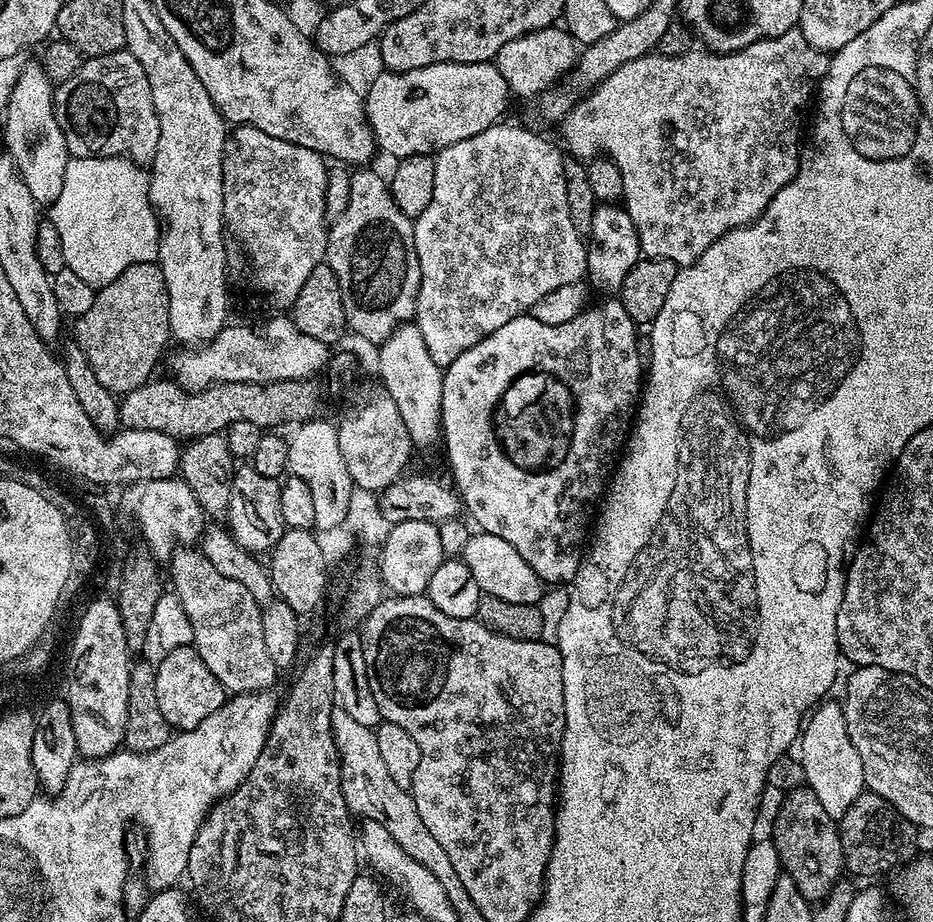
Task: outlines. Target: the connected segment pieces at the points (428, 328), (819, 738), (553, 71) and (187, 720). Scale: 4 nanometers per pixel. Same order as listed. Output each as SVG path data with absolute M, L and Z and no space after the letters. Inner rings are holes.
M492 124L482 134L474 134L474 138L466 138L462 142L454 142L454 146L446 146L441 152L435 153L434 159L434 198L430 198L430 206L415 217L414 246L418 250L418 266L420 267L420 289L418 290L417 313L424 312L422 327L426 346L430 350L430 358L445 365L454 362L462 350L470 350L470 346L478 343L482 337L494 334L494 330L506 326L506 322L515 316L531 313L534 302L538 298L546 298L558 286L566 286L570 282L584 280L588 270L588 249L585 237L574 230L574 222L570 222L570 206L566 203L566 178L564 177L565 157L560 156L561 149L551 144L544 136L531 132L528 128L519 128L516 124Z
M839 703L819 705L807 717L798 737L800 748L800 768L804 771L803 783L818 797L818 802L826 809L826 814L834 818L846 814L850 810L850 802L858 798L858 794L866 791L862 774L862 758L858 758L858 750L854 750L854 742L850 742L850 734L846 730L844 709Z
M553 26L522 34L522 38L514 38L514 42L506 42L506 46L498 50L494 63L502 78L506 78L513 97L536 98L541 92L547 92L557 82L563 81L571 73L577 59L578 45L571 34L563 27Z
M194 646L175 648L164 652L161 657L156 664L154 690L158 694L158 706L171 728L181 732L190 730L224 705L226 690L222 682L210 674L210 666L202 662L202 654L198 654Z

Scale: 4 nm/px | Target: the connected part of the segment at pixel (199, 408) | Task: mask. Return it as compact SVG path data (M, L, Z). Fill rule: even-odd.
M153 378L140 388L123 393L120 400L120 423L142 430L162 430L185 441L197 436L215 436L227 430L232 423L246 419L263 430L276 430L279 424L299 426L313 419L320 408L320 388L315 379L287 380L269 384L211 384L201 392L190 392L175 379Z

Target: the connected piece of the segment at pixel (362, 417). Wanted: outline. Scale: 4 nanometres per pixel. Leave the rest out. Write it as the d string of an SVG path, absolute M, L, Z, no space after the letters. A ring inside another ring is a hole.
M383 390L372 392L368 401L353 416L348 416L338 424L338 447L342 449L342 458L346 458L346 466L350 470L350 478L357 489L379 494L386 486L393 484L405 475L408 459L414 453L414 445L406 430L406 422L402 422L402 414L398 414L398 406L394 406L394 398Z

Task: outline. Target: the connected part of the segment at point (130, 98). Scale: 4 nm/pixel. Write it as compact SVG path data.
M125 50L114 54L106 54L105 56L87 57L81 63L78 74L74 74L74 78L66 78L66 82L55 85L54 95L56 97L56 121L58 126L62 126L62 134L66 138L66 146L72 156L127 156L138 165L151 165L152 159L156 157L156 151L158 150L160 127L158 126L158 114L154 110L154 94L150 94L150 82L146 82L146 70L142 70L142 65L138 62L138 58L134 58L134 54L130 54Z

